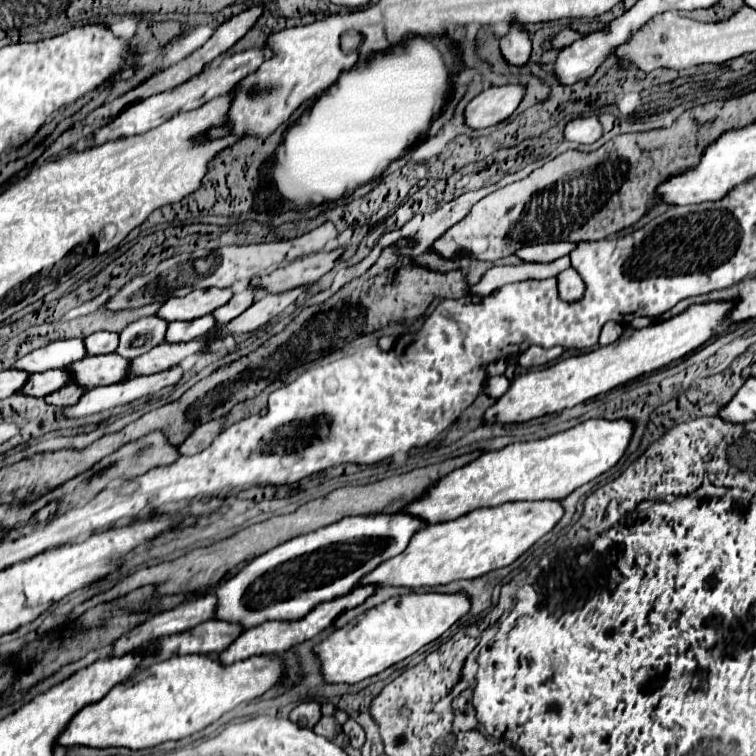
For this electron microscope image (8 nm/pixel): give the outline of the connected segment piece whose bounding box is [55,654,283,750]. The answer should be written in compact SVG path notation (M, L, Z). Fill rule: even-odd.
M175 656L165 662L151 664L145 670L135 672L125 682L119 682L113 686L113 690L99 702L89 704L79 710L71 718L71 722L65 726L65 732L57 738L57 746L89 746L89 748L131 748L131 750L143 750L157 744L163 744L167 740L181 740L189 734L195 734L209 726L211 722L219 720L225 712L237 708L243 702L251 702L259 698L263 692L267 692L273 684L279 682L283 674L283 666L277 658L269 660L267 656L247 658L241 662L235 662L231 666L221 666L217 662L217 656Z

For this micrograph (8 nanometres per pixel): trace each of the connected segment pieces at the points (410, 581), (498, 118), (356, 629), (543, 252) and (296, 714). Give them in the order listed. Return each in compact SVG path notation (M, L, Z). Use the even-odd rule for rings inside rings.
M555 500L509 502L505 506L473 510L471 514L465 514L465 518L417 530L409 546L399 556L379 564L373 572L361 578L357 586L375 584L377 588L427 588L445 586L455 580L479 578L515 562L527 548L545 536L561 520L561 516L561 502Z
M521 84L493 86L475 96L465 108L465 124L473 130L481 130L507 120L523 98L525 88Z
M405 594L391 608L391 600L359 614L347 626L333 630L321 640L313 652L321 662L321 676L327 684L357 684L371 678L389 666L405 660L425 644L437 640L463 614L469 612L465 594Z
M557 241L547 242L547 244L535 244L535 246L523 246L521 250L517 250L517 258L521 258L523 262L553 262L561 256L571 254L571 250L575 248L573 242Z
M301 702L291 714L291 720L303 724L303 728L313 728L319 722L319 718L321 718L321 708L317 702Z

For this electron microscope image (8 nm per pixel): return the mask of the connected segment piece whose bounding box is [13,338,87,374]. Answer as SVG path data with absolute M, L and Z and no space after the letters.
M81 338L57 340L43 348L29 352L21 360L17 360L13 368L35 374L35 372L51 370L51 368L65 368L73 362L79 362L85 356L87 356L87 350L85 350L85 342Z

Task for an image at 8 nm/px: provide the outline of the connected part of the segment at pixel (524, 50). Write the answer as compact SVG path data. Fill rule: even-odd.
M511 26L511 32L501 40L501 54L511 66L525 66L531 54L531 40L527 32L523 32L519 26Z

